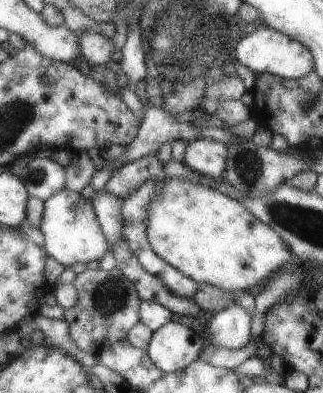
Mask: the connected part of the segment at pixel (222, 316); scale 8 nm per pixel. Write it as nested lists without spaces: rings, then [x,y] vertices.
[[[239,303],[215,312],[207,318],[206,325],[211,344],[236,350],[247,347],[251,340],[251,321],[249,312]]]

